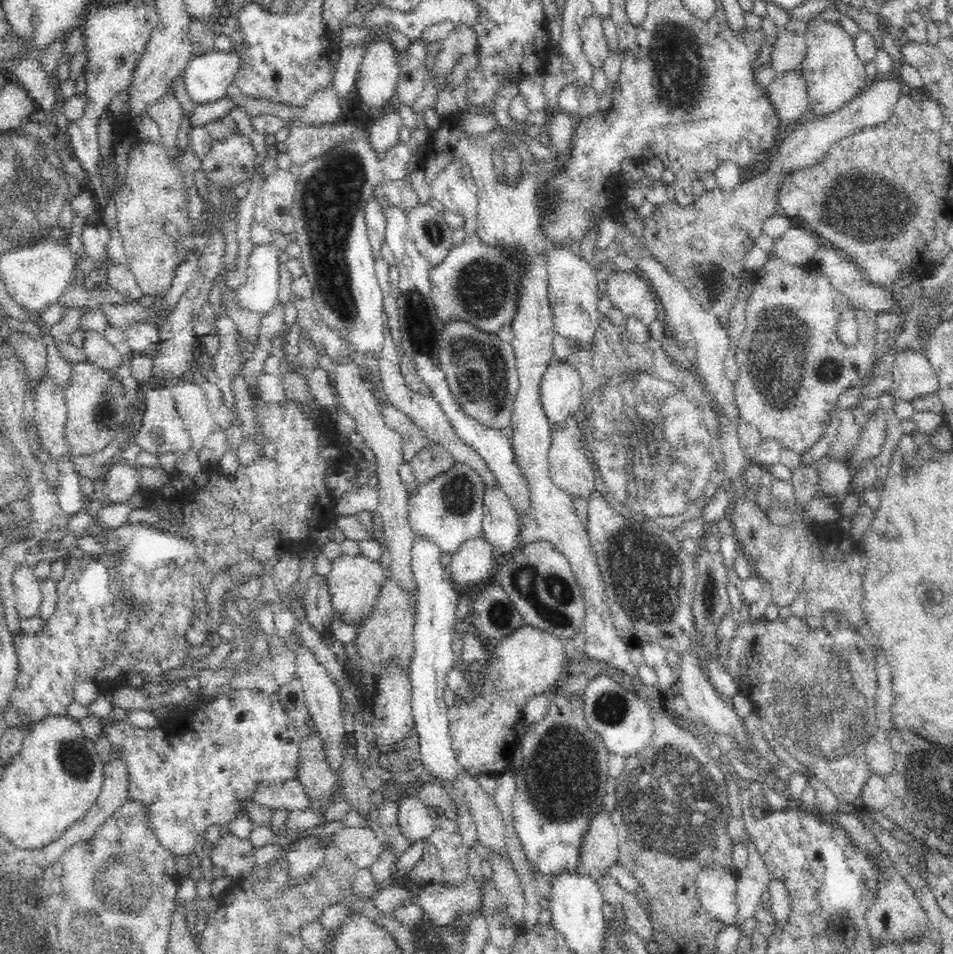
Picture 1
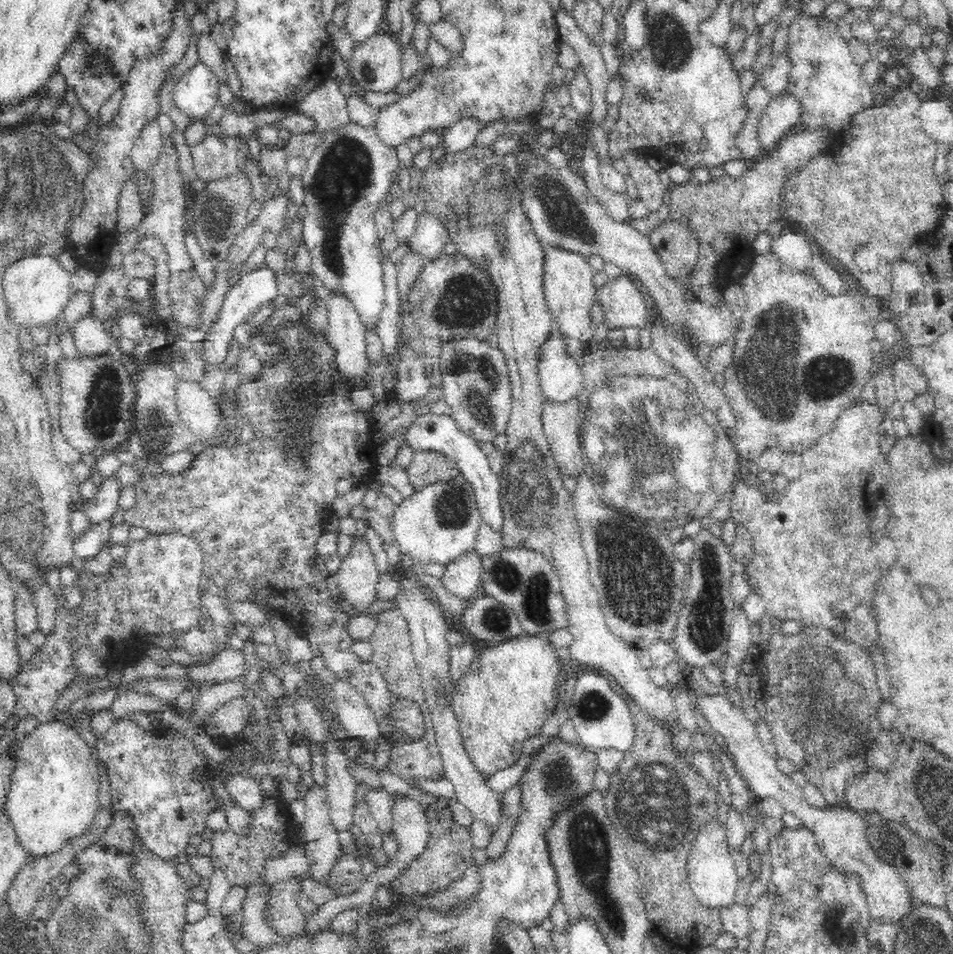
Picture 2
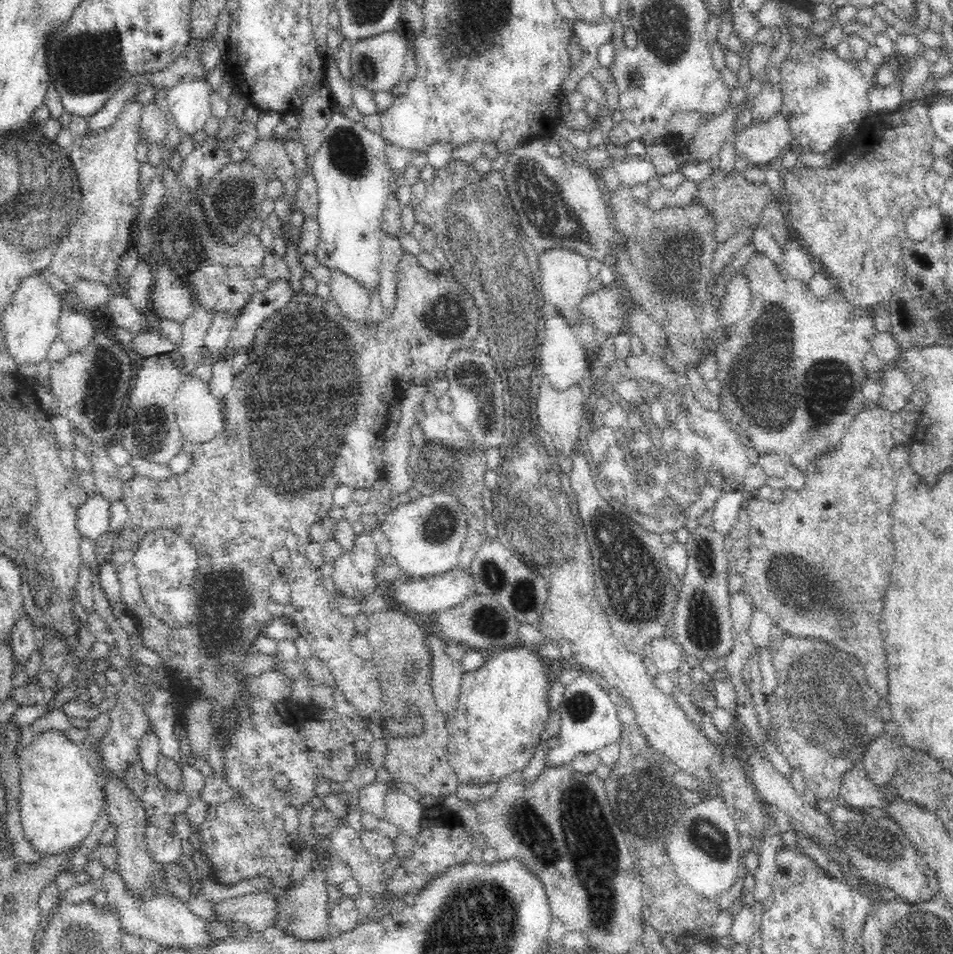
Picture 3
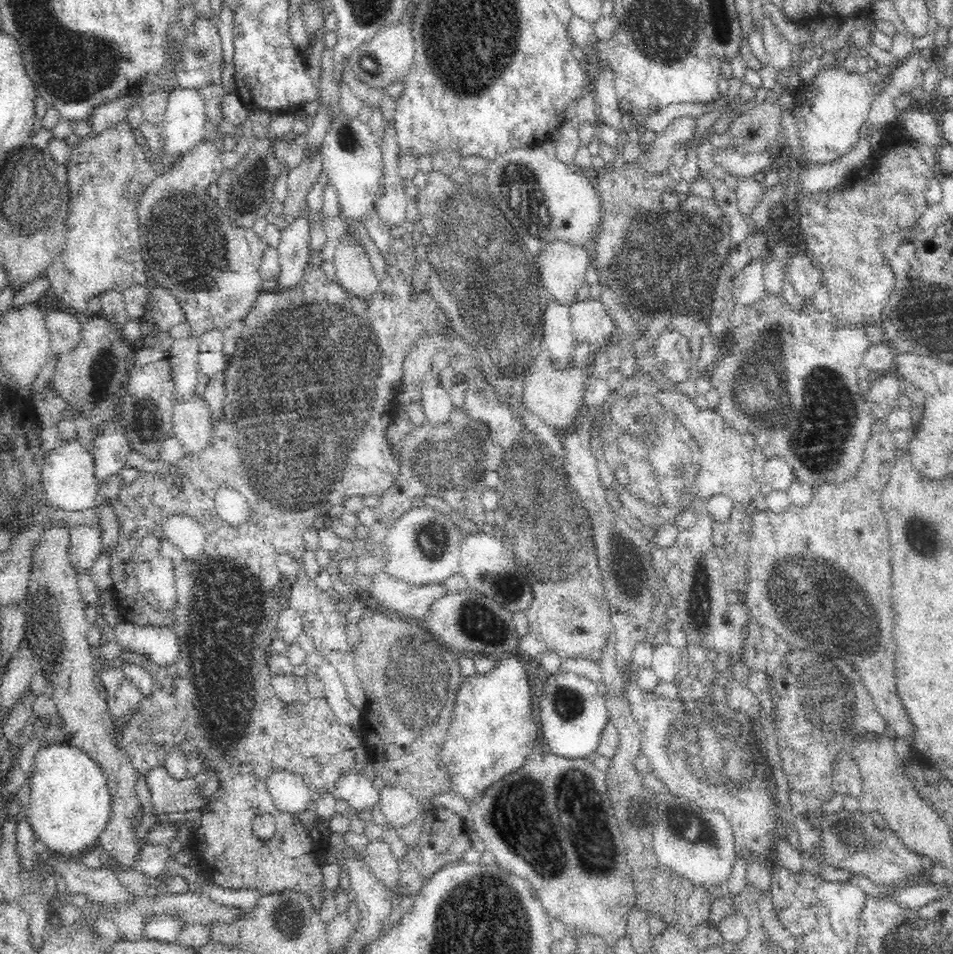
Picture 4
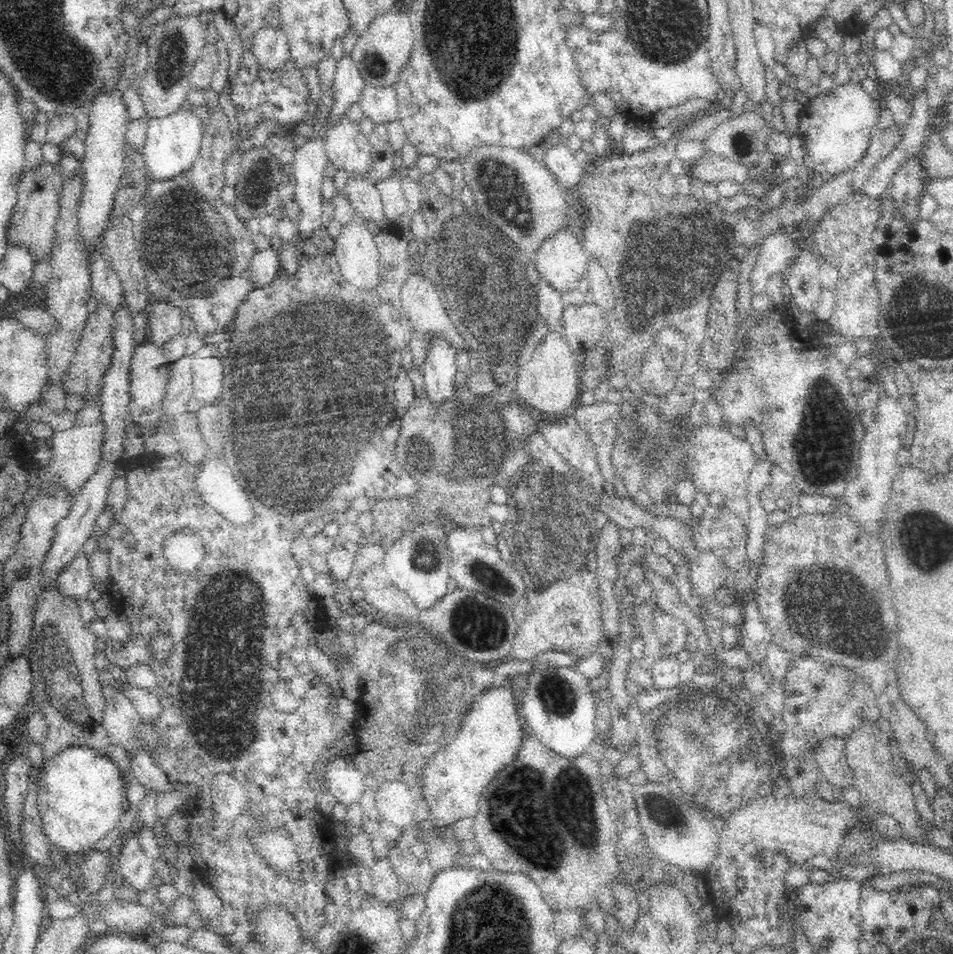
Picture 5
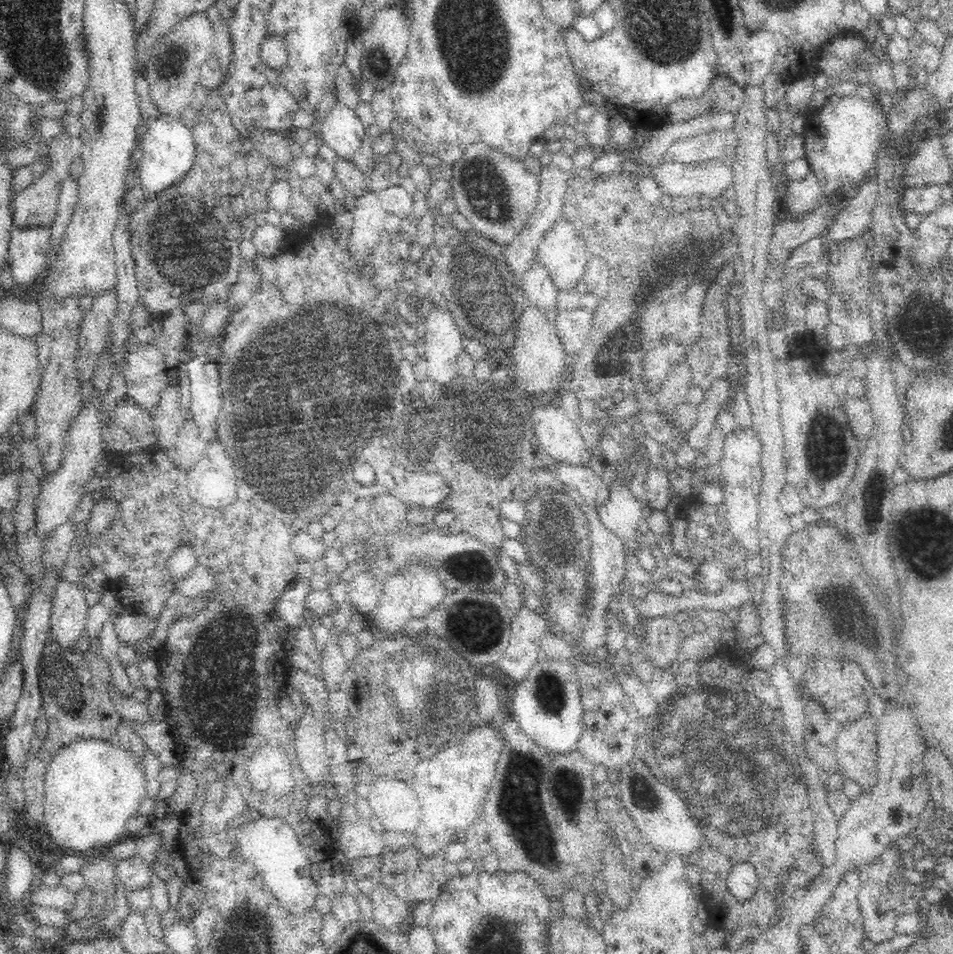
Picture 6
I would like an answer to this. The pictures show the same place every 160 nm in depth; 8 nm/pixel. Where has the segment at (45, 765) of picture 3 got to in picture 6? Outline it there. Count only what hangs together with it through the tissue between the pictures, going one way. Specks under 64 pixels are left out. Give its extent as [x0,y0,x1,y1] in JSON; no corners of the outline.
[42,739,147,853]

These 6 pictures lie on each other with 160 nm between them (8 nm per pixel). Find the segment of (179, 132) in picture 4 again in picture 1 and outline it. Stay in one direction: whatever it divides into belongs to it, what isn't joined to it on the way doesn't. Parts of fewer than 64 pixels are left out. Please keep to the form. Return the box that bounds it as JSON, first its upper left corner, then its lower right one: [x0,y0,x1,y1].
[182,50,240,105]

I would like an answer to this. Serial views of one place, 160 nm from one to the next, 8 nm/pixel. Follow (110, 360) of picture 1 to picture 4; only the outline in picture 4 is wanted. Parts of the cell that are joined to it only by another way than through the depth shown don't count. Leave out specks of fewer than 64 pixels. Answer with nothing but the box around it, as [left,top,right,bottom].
[44,312,82,357]

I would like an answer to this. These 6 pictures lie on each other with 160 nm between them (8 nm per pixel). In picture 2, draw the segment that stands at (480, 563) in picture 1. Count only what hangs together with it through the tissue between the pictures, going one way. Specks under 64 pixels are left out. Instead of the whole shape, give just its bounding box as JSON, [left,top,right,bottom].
[441,549,482,603]

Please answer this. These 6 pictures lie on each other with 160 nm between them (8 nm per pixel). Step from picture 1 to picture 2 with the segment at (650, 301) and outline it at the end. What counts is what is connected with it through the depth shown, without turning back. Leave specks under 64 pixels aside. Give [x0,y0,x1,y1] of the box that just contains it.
[593,273,650,330]

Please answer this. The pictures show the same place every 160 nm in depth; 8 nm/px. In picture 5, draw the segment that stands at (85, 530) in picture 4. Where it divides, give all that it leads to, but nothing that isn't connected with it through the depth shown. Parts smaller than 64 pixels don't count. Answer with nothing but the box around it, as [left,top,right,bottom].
[56,552,93,607]

